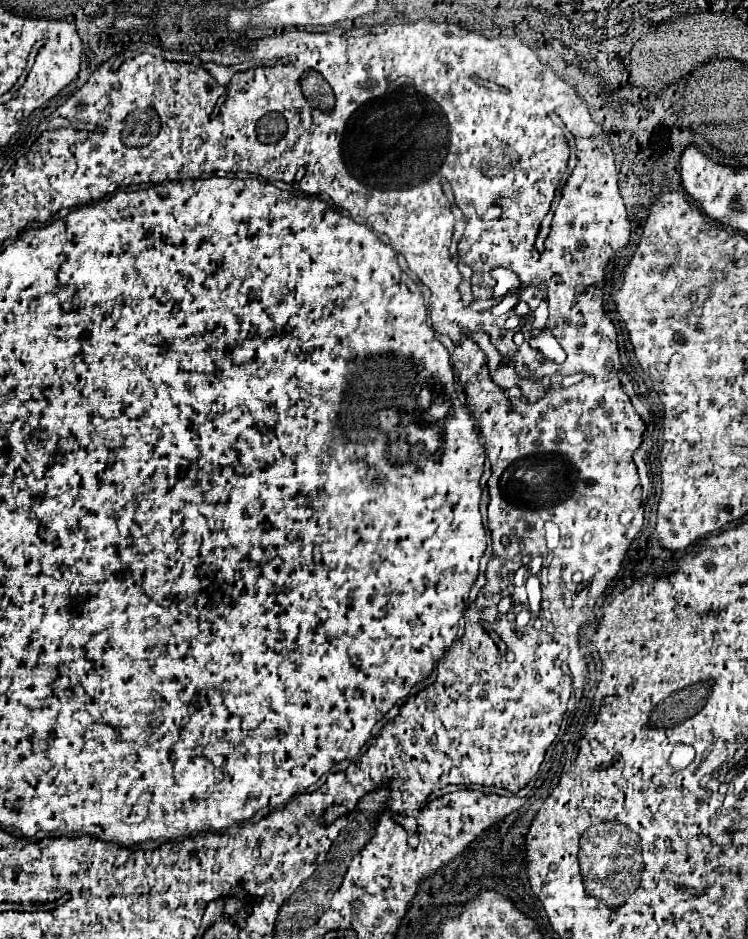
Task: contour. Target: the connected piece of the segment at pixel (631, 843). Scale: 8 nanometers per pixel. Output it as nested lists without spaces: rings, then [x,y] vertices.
[[[600,823],[598,827],[587,829],[580,839],[578,861],[586,891],[606,905],[622,905],[626,901],[626,893],[634,891],[640,883],[642,847],[638,845],[638,839],[634,839],[634,833],[628,831],[625,825]]]

